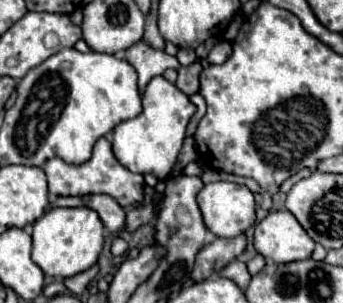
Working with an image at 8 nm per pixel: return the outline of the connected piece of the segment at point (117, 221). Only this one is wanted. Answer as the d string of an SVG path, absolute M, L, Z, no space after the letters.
M87 194L87 196L75 196L75 198L57 198L51 206L89 206L99 212L105 228L109 232L121 232L125 230L127 210L119 206L111 196L107 194Z

